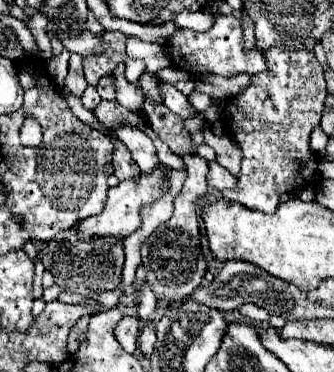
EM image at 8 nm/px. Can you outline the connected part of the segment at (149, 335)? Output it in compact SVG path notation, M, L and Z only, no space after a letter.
M153 322L141 330L141 336L139 336L137 344L139 344L139 354L149 356L153 352L153 346L155 346L155 328L153 328Z

